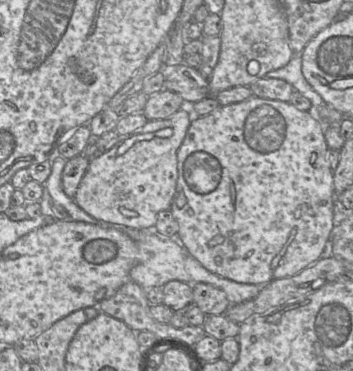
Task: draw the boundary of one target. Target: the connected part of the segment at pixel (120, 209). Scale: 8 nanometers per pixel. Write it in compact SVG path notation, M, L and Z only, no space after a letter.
M185 105L166 119L148 121L134 132L120 136L120 140L108 151L90 159L74 201L92 217L135 229L154 229L158 213L170 210L178 179L177 152L193 120L190 105Z

